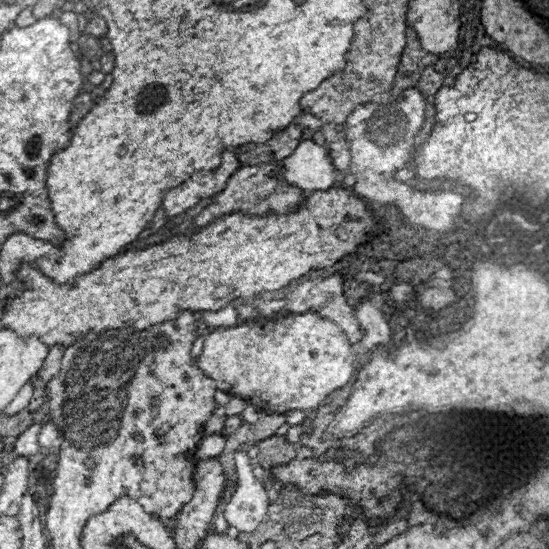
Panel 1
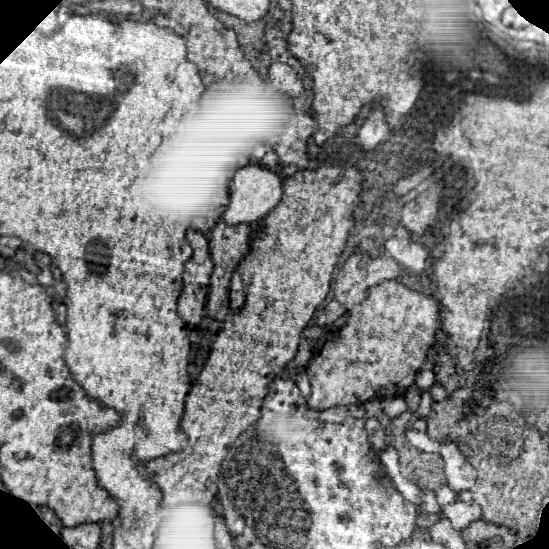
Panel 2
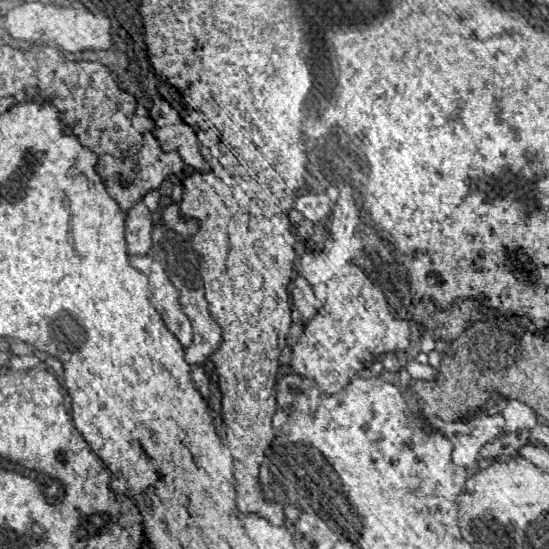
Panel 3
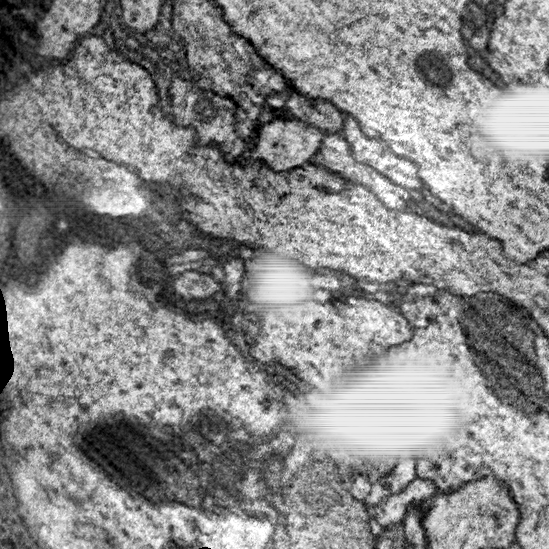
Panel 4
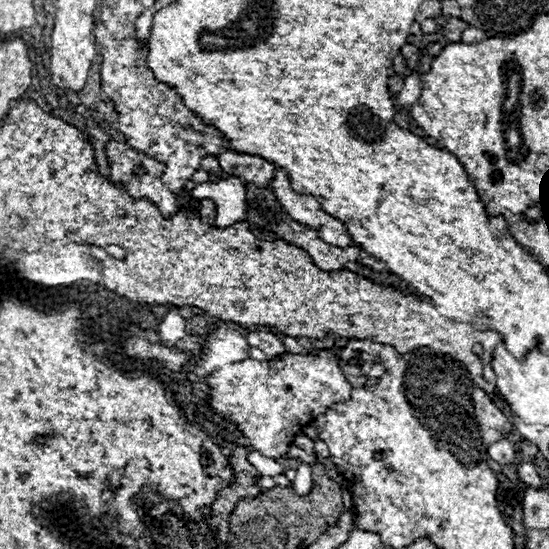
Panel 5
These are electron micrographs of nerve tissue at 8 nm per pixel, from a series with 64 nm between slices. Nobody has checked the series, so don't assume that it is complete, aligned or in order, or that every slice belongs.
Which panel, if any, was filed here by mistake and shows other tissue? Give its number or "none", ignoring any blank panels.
none

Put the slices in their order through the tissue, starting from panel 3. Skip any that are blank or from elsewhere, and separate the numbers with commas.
3, 5, 4, 2, 1

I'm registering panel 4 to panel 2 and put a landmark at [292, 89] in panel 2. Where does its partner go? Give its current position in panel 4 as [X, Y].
[177, 107]

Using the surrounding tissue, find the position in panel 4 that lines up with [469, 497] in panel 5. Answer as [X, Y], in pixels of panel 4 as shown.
[530, 444]

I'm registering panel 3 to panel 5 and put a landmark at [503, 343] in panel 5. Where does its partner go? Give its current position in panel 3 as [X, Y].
[237, 525]

